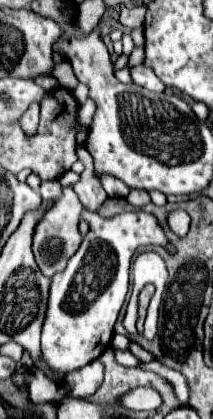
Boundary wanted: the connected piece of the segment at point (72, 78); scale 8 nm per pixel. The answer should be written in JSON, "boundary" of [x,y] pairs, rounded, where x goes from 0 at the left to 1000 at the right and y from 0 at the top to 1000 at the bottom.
{"boundary":[[[315,146],[263,153],[244,181],[272,193],[282,205],[324,215],[352,212],[371,200],[333,153]]]}

